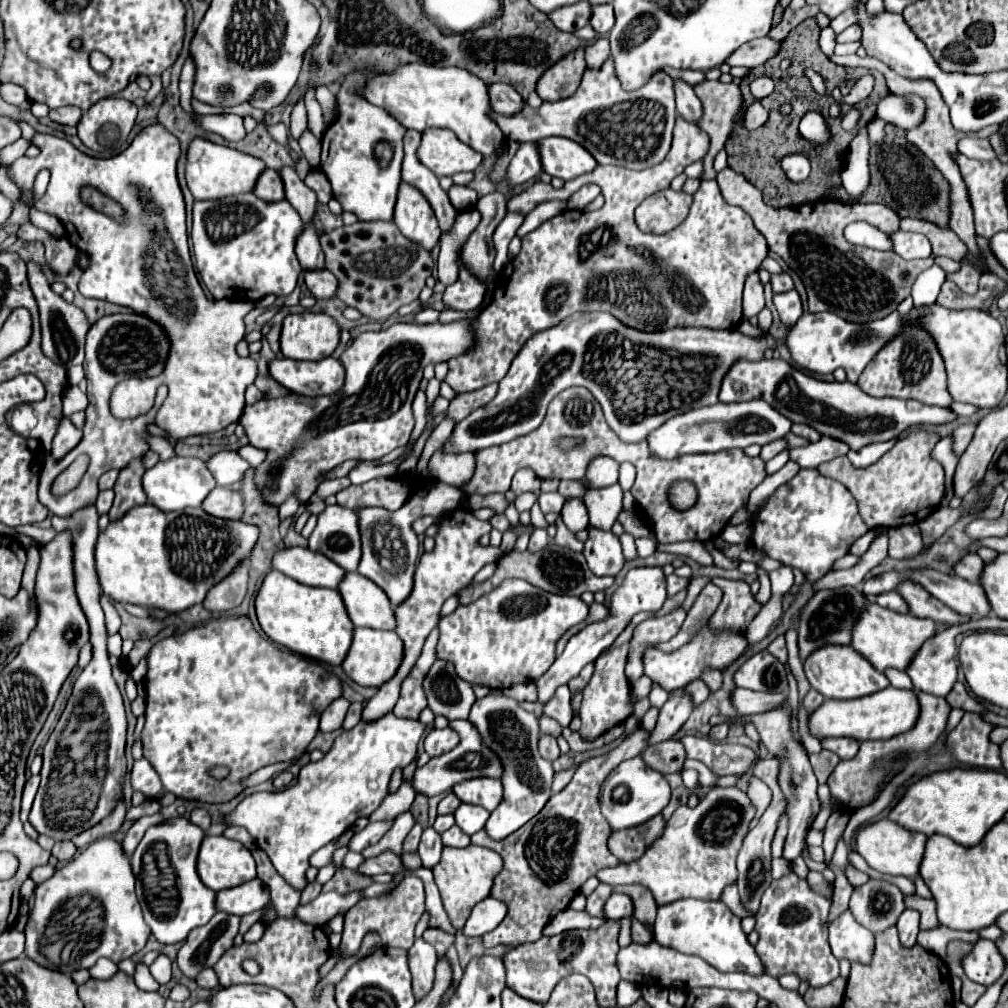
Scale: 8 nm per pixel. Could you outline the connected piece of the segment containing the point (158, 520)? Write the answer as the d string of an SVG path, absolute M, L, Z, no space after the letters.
M142 504L98 534L94 560L102 592L112 600L176 614L200 604L214 582L250 556L256 540L256 526L210 518L202 508L162 512L152 504Z

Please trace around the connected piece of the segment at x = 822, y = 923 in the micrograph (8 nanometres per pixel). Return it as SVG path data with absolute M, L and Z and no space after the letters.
M788 874L780 880L774 880L760 902L756 912L756 952L764 966L764 974L780 978L782 974L796 974L800 980L808 982L810 988L826 986L838 976L838 960L830 954L826 938L830 902L826 898L808 890L806 880L800 880L796 874Z

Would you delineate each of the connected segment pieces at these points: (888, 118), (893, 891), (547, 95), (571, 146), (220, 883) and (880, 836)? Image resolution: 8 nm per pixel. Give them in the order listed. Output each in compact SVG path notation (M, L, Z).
M888 94L876 104L876 118L902 130L912 130L924 122L926 102L918 94Z
M870 878L866 884L854 888L850 898L854 918L872 934L894 926L904 908L904 894L900 888L878 878Z
M576 48L564 58L560 58L556 64L552 64L536 84L536 92L542 100L558 100L574 94L574 90L580 86L582 74L586 70L584 62L584 50Z
M542 138L536 146L540 152L542 172L562 180L572 180L598 166L588 150L566 138Z
M206 836L202 840L196 870L200 880L214 892L256 878L256 862L252 854L240 842L224 836Z
M888 818L870 822L862 826L856 832L856 842L854 850L868 862L870 868L874 868L880 874L890 874L890 876L906 876L906 878L916 878L918 876L918 866L922 862L926 848L926 836L918 832L910 832Z

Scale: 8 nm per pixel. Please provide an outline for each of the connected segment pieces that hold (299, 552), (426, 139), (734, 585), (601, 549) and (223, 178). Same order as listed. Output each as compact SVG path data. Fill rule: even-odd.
M302 546L278 550L272 558L272 568L280 570L300 584L318 588L336 588L344 574L344 570L340 566L334 566L330 558Z
M426 128L422 132L418 160L436 176L452 176L456 172L474 172L482 162L482 154L460 142L446 128Z
M712 578L712 582L718 584L718 588L724 592L724 598L710 622L712 630L726 626L734 632L744 632L758 614L758 610L762 608L762 604L754 600L750 586L746 582L724 580L724 578Z
M588 528L588 534L590 538L584 544L584 556L588 560L588 568L596 576L616 576L626 562L618 536L596 528Z
M192 138L186 154L186 184L196 200L214 200L230 194L246 194L252 190L258 174L266 168L260 158L244 154L240 150L208 142L204 138Z

